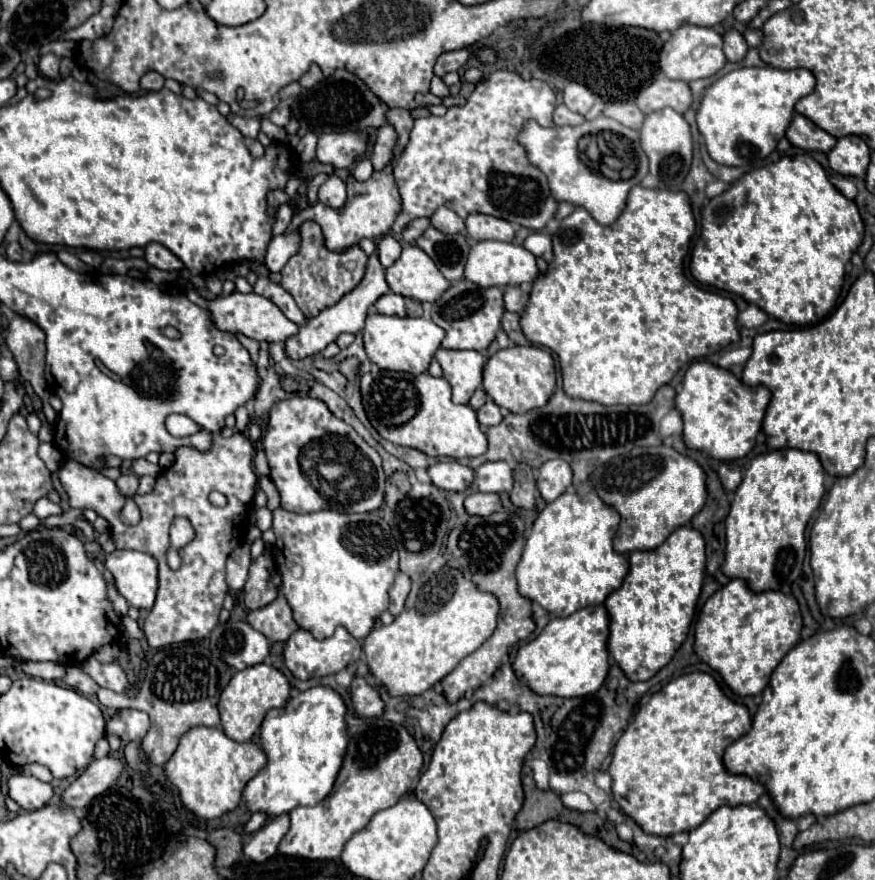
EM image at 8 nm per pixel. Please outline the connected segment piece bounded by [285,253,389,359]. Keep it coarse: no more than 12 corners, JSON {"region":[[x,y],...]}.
{"region":[[377,253],[363,281],[309,319],[287,357],[323,351],[341,333],[361,333],[369,307],[389,291]]}

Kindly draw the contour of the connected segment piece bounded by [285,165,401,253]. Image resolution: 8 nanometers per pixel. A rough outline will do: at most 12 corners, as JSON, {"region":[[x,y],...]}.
{"region":[[391,165],[365,183],[347,181],[347,203],[318,202],[293,216],[321,227],[325,247],[343,253],[389,233],[401,197]]}

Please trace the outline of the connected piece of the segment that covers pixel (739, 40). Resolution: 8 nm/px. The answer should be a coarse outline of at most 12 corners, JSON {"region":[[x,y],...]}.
{"region":[[739,31],[725,33],[727,61],[743,61],[747,43]]}

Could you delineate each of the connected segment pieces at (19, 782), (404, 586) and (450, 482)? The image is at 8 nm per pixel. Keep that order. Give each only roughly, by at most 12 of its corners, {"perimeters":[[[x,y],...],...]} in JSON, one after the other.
{"perimeters":[[[13,775],[9,797],[27,811],[41,809],[53,787],[35,777]],[[397,573],[389,589],[389,611],[399,615],[411,581],[405,573]],[[459,461],[427,469],[431,483],[445,491],[467,491],[473,469]]]}

